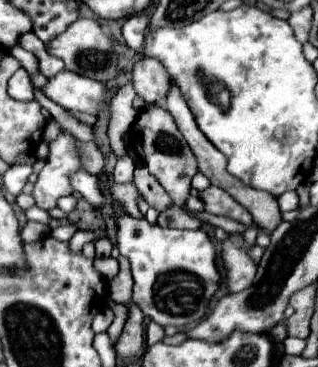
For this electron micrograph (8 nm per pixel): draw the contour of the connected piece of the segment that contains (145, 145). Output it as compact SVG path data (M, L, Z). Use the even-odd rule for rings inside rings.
M146 104L136 122L130 128L130 142L132 148L136 152L136 156L148 166L150 174L156 176L156 180L162 184L162 188L170 194L172 198L172 206L166 208L164 212L160 212L158 216L158 224L160 226L168 226L168 228L200 228L202 220L188 214L184 210L184 200L190 194L190 182L194 178L194 174L198 172L198 164L196 164L196 156L192 154L188 142L184 140L184 136L180 134L174 118L170 116L170 112L158 104Z

